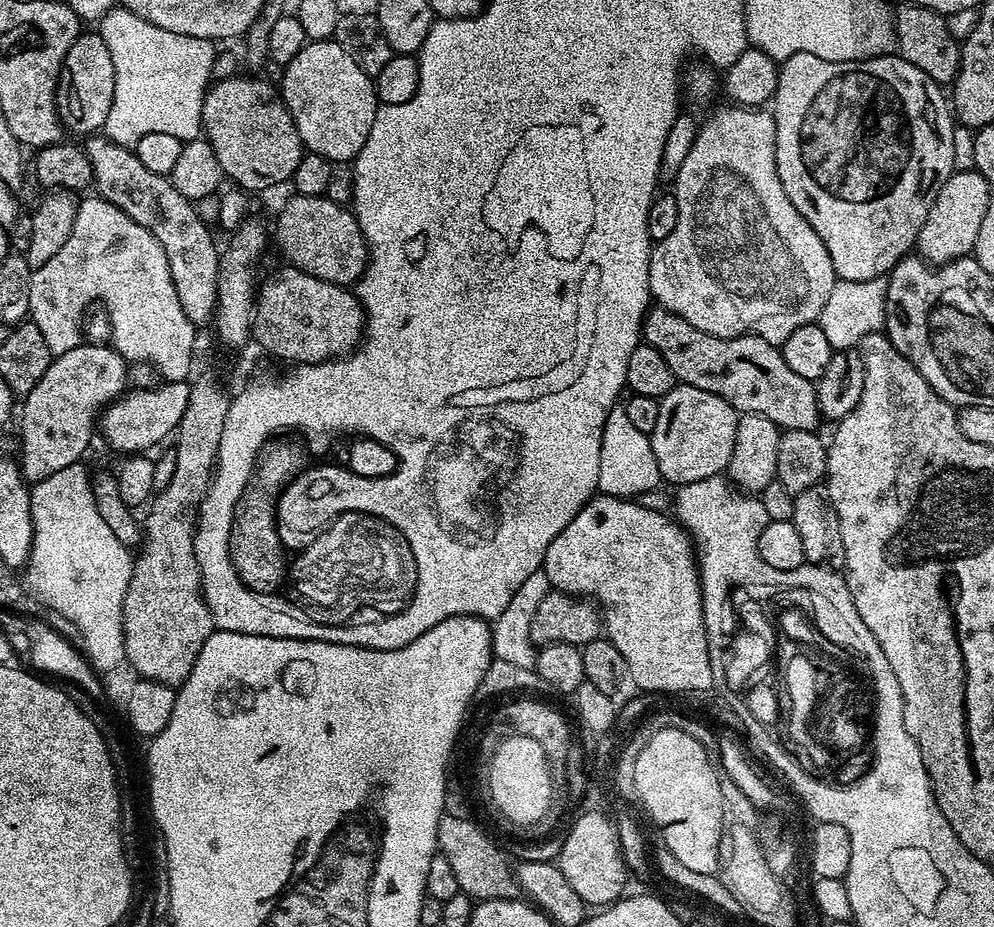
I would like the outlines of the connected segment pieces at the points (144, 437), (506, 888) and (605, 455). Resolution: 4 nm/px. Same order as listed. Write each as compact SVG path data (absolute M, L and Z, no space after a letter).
M164 382L160 388L136 388L129 391L119 400L101 413L98 422L100 434L110 442L111 446L123 454L142 454L151 451L166 436L171 437L181 422L191 394L191 383Z
M460 814L441 815L436 835L439 855L450 862L454 878L458 878L460 891L476 902L517 899L521 895L520 884L516 881L513 865L508 865L509 857L500 853L499 846L486 833L480 832L474 821L464 819L468 818Z
M617 404L607 415L603 426L602 449L599 450L599 493L605 496L638 498L661 482L662 477L649 435L635 429L623 405Z

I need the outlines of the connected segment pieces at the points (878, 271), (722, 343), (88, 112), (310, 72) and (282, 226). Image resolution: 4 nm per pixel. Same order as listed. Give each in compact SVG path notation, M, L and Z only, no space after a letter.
M790 54L778 68L776 93L770 101L770 111L776 123L776 165L778 178L782 178L782 190L790 202L794 202L798 214L814 226L814 234L822 238L822 246L830 254L830 262L834 262L837 277L850 282L875 280L891 273L898 261L903 260L916 248L916 239L920 237L922 226L926 222L926 214L930 214L930 206L938 198L938 190L952 176L954 171L954 112L950 107L949 97L941 85L928 77L918 66L906 62L899 54L875 56L869 60L854 62L826 62L815 54Z
M652 306L644 316L642 340L666 358L666 366L670 366L679 383L718 394L737 413L762 414L781 430L816 432L822 424L815 383L802 378L802 374L794 374L786 366L783 351L766 342L766 338L718 338L698 330L698 326L690 326L686 318L678 318L670 310Z
M81 31L80 36L70 46L64 59L64 68L60 72L60 82L56 85L56 113L65 129L83 134L96 134L103 129L106 114L110 114L110 102L114 102L114 61L110 59L110 50L102 42L99 31Z
M333 39L314 40L298 50L291 62L283 65L284 77L278 80L280 97L290 110L294 118L294 126L302 138L305 149L314 154L322 154L322 158L339 162L339 160L355 161L356 156L366 146L366 138L370 138L370 126L374 126L378 101L376 98L376 86L373 77L342 50L340 43Z
M297 196L290 198L280 208L274 228L274 244L284 251L293 268L314 274L331 284L355 285L368 269L370 249L351 207L328 199L327 196Z

